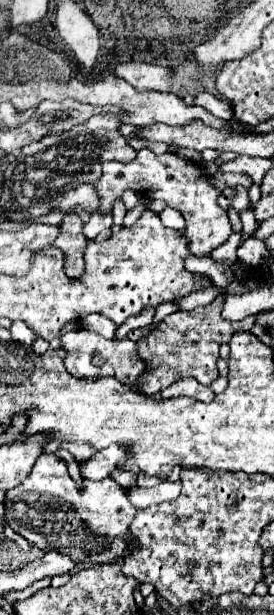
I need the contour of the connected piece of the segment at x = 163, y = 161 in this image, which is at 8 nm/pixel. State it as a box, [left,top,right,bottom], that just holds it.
[95,149,231,257]

